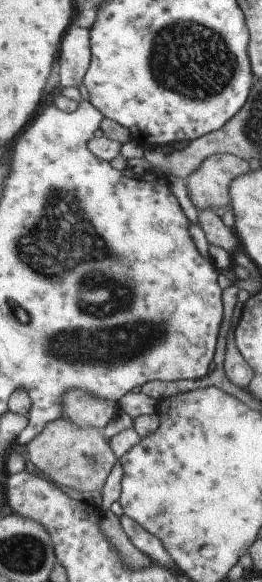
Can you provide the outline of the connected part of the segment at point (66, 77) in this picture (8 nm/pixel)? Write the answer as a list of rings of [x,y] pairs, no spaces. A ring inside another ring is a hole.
[[[73,25],[61,45],[57,76],[60,78],[58,93],[65,87],[79,87],[91,67],[92,51],[88,29]]]

